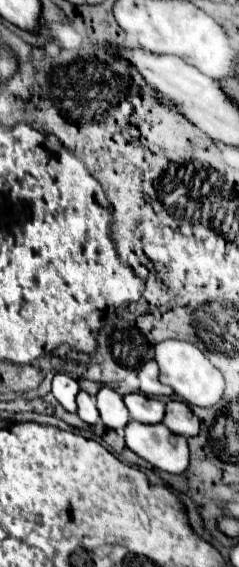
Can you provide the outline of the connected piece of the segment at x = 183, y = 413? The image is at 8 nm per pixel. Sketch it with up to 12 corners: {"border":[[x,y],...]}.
{"border":[[170,400],[162,420],[180,436],[198,434],[198,418],[186,402]]}

